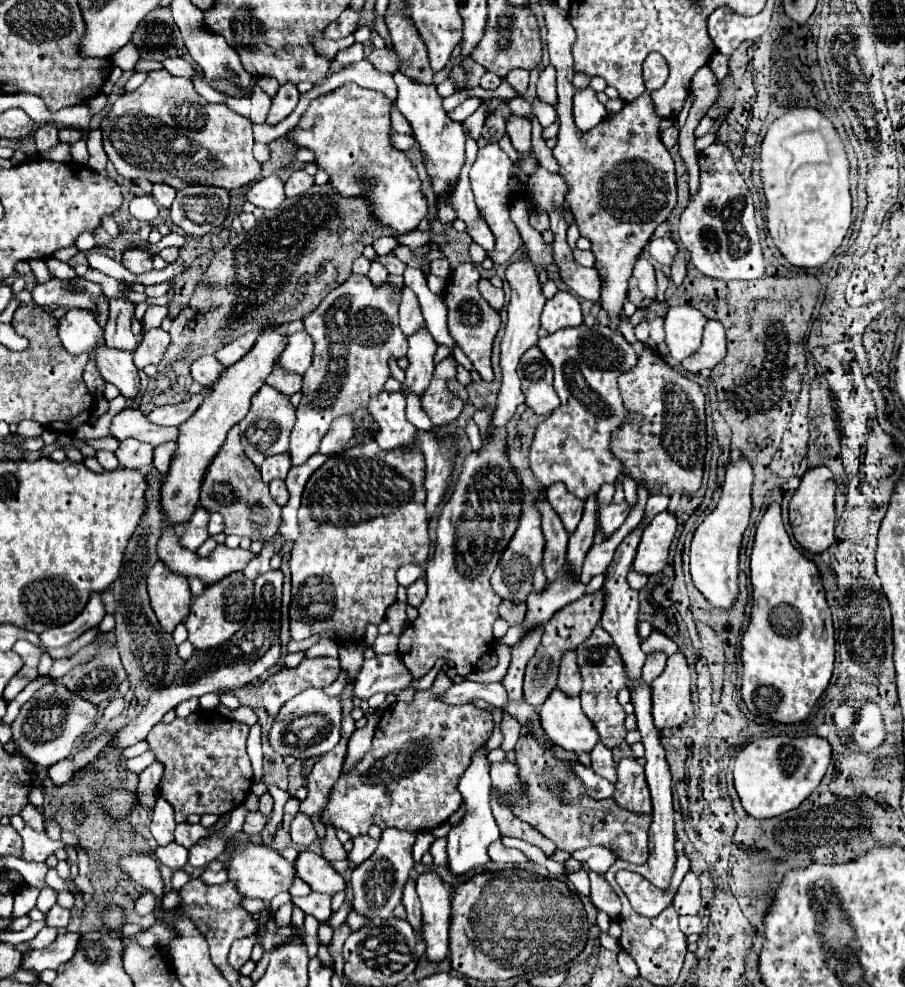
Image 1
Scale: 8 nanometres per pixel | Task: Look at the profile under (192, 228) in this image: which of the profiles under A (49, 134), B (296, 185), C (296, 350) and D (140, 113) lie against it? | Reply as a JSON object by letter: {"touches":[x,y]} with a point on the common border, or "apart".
{"A":"apart","B":"apart","C":"apart","D":{"touches":[207,185]}}

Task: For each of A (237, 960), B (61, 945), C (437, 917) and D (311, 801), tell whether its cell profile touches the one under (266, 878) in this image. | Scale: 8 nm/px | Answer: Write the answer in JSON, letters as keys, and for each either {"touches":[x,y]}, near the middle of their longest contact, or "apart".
{"A":"apart","B":"apart","C":"apart","D":"apart"}

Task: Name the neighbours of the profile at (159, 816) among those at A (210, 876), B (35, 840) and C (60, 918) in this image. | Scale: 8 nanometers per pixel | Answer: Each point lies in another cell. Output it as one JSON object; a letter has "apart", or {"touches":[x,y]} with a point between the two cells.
{"A":"apart","B":"apart","C":"apart"}

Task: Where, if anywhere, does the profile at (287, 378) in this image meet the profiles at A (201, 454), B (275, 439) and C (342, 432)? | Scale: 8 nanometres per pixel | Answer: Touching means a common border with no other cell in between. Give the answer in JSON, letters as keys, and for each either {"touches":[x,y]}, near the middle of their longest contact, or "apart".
{"A":{"touches":[270,372]},"B":{"touches":[277,389]},"C":"apart"}

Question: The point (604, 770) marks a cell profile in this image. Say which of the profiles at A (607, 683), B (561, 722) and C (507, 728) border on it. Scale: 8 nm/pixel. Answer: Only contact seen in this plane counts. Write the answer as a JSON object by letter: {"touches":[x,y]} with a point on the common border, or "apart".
{"A":{"touches":[604,745]},"B":{"touches":[594,747]},"C":"apart"}

